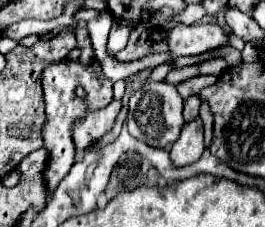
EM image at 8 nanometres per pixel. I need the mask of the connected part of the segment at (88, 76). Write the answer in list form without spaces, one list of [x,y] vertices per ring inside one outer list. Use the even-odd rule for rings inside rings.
[[[62,58],[54,64],[50,64],[48,68],[44,68],[42,72],[42,88],[44,88],[44,102],[46,102],[46,128],[44,128],[44,148],[50,154],[48,166],[46,166],[46,188],[52,194],[56,190],[56,184],[60,184],[60,180],[68,174],[68,170],[74,164],[74,140],[72,140],[72,126],[84,118],[88,112],[92,110],[100,110],[104,106],[108,106],[108,102],[112,102],[112,82],[104,76],[102,66],[98,62],[98,58],[92,58],[92,62],[88,66],[84,66],[80,60],[70,60],[70,58]],[[82,86],[86,96],[78,98],[76,96],[76,88]]]

